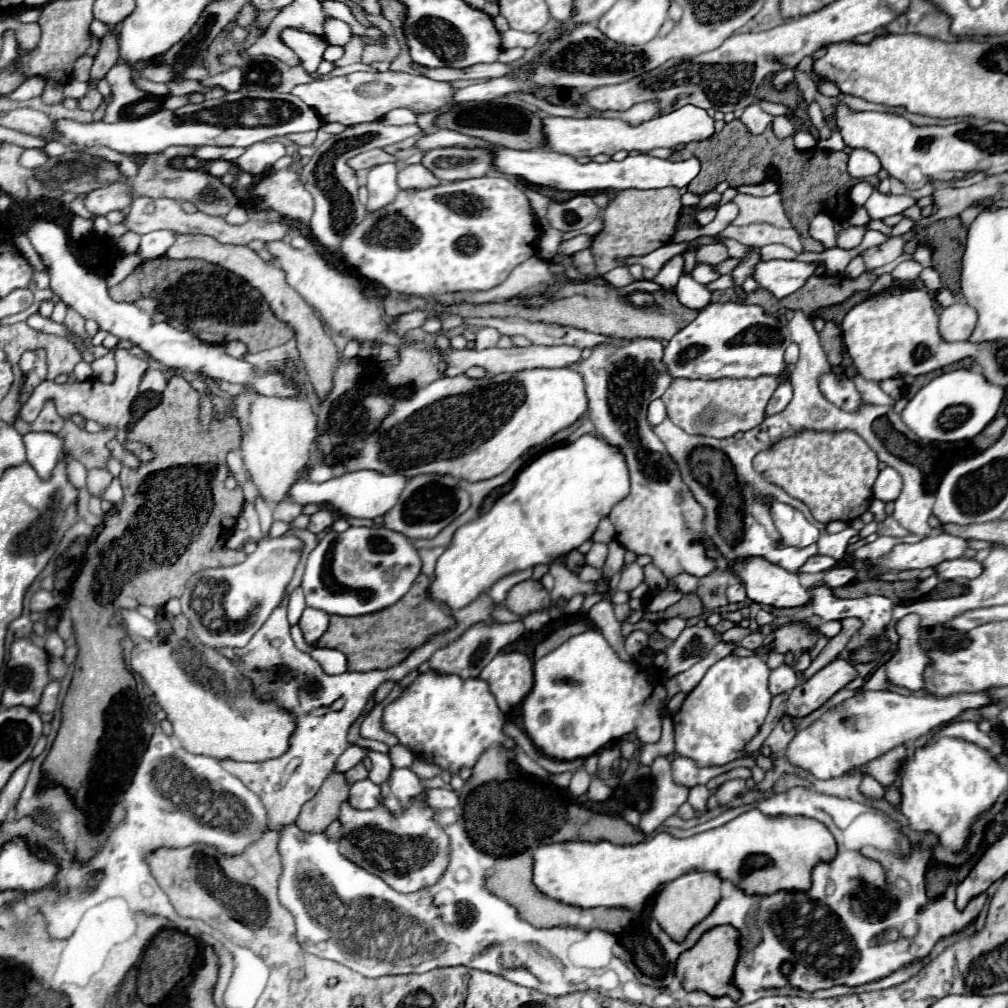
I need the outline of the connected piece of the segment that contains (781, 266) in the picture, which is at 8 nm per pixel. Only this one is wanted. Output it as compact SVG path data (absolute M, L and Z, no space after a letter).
M760 261L754 267L754 279L762 289L772 291L778 299L798 291L808 277L814 275L816 263L802 263L802 261Z

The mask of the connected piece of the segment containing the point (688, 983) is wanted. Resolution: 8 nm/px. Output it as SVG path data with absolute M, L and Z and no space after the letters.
M718 925L708 929L694 947L684 951L676 961L676 977L682 981L682 987L686 991L706 991L708 995L730 995L732 999L738 999L740 993L732 985L734 965L738 959L738 931L730 925Z

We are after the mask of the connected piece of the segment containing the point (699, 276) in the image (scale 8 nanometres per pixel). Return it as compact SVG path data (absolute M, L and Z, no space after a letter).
M696 263L694 269L692 269L692 277L702 283L702 285L708 285L712 281L716 281L720 277L720 273L716 271L716 265L710 265L710 263Z

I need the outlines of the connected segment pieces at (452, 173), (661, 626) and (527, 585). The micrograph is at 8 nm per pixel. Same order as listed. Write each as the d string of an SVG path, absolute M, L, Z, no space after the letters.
M432 149L424 153L422 165L442 181L460 181L488 175L492 165L492 153L486 149Z
M672 617L670 621L666 619L658 623L658 631L668 639L676 639L682 633L682 629L684 629L684 621L680 617Z
M526 579L526 581L514 585L514 587L508 591L508 595L506 595L506 599L504 599L504 605L506 605L512 613L524 617L524 615L528 615L528 613L532 613L532 611L548 609L552 603L550 603L550 593L542 587L540 581Z

